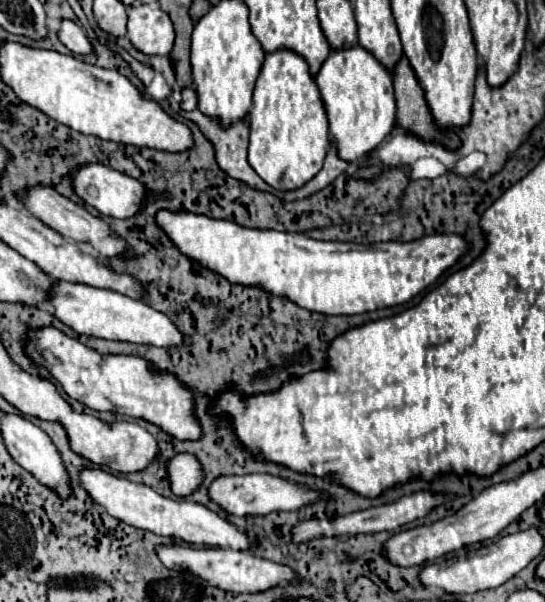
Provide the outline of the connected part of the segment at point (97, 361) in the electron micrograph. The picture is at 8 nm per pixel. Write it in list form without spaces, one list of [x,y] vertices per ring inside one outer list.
[[[57,328],[29,332],[25,350],[35,362],[43,364],[57,382],[61,382],[69,398],[75,398],[93,410],[109,410],[147,420],[177,440],[201,440],[203,436],[201,422],[195,416],[193,390],[175,374],[161,368],[151,368],[151,362],[141,356],[99,354],[79,340],[65,336]]]

